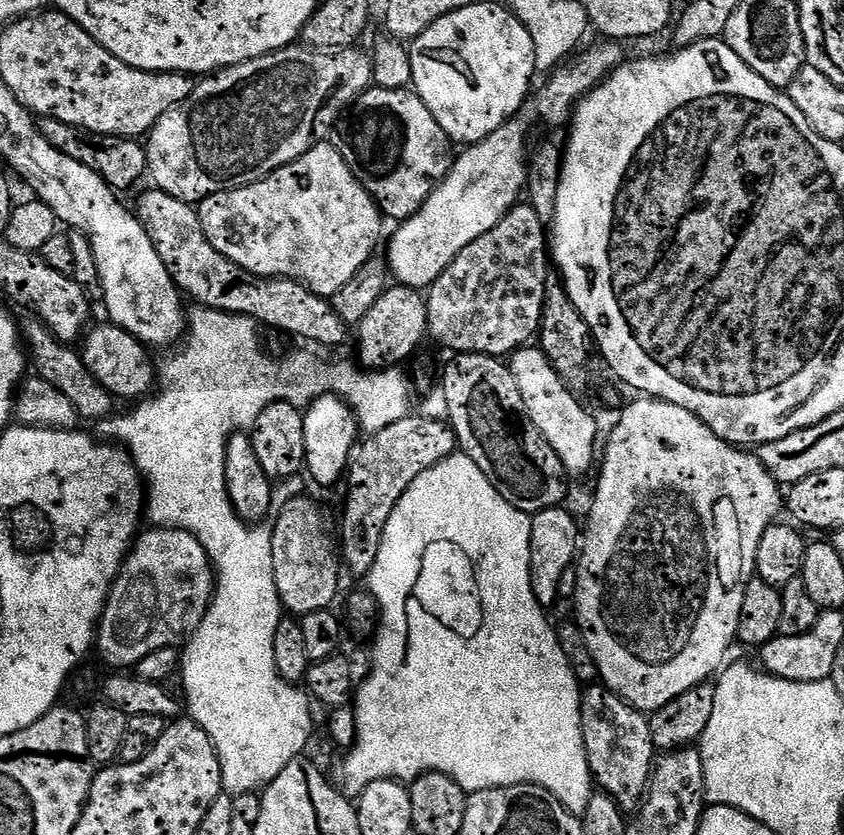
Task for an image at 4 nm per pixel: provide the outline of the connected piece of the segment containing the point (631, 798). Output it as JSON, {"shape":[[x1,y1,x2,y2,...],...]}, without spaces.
{"shape":[[603,686,589,687,583,693,580,717,588,769,592,771,593,781,614,797,625,813,635,813,650,787,654,761,658,756,648,725,649,717]]}

